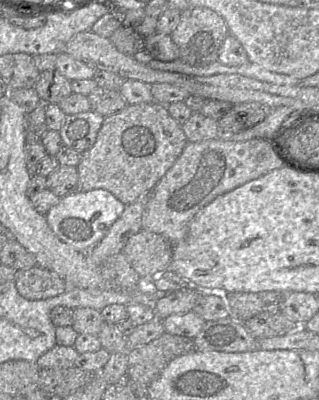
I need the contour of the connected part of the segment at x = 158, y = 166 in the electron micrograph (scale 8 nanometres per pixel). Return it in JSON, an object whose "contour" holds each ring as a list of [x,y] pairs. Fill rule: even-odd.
{"contour":[[[157,103],[127,105],[116,114],[105,117],[95,144],[81,155],[80,163],[77,166],[78,183],[76,192],[106,190],[124,205],[129,205],[139,197],[150,194],[188,143],[181,126],[170,117],[166,105]]]}

